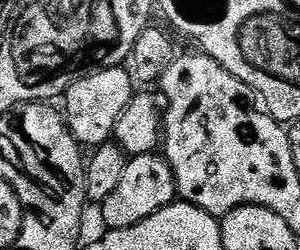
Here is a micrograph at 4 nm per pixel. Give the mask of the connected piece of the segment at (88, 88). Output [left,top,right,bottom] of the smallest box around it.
[64,66,136,149]

